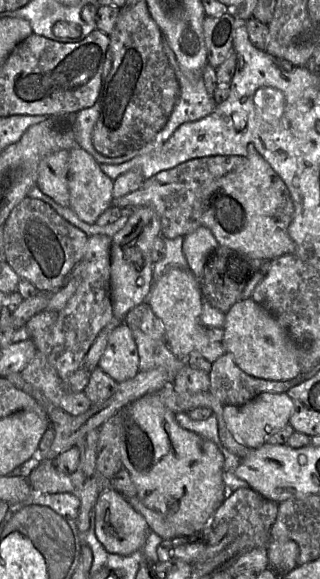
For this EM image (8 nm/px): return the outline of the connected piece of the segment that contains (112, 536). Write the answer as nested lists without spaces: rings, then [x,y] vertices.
[[[112,487],[104,490],[94,505],[94,514],[96,536],[108,552],[126,556],[144,547],[150,533],[148,523],[119,491]]]

